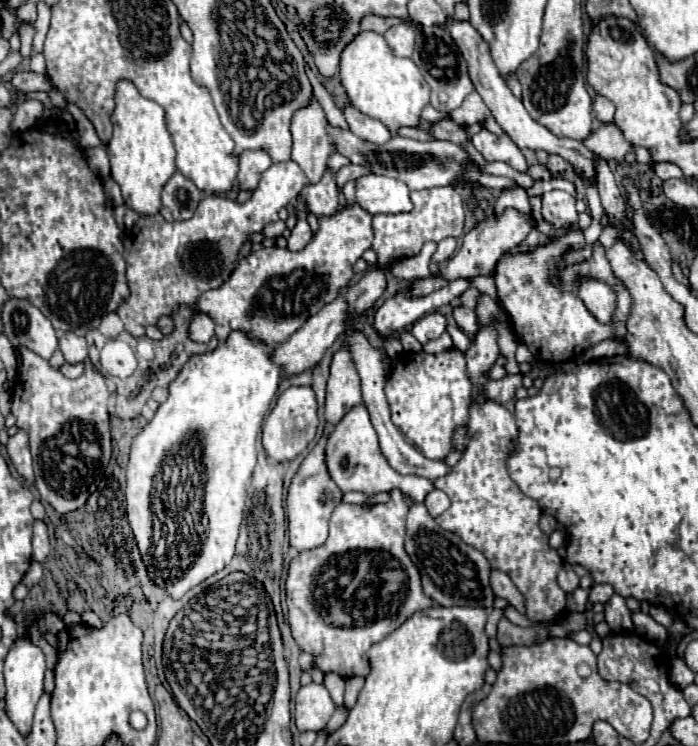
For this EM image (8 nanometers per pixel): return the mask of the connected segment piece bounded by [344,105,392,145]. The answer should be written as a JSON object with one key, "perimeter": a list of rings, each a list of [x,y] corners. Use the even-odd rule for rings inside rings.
{"perimeter":[[[346,105],[346,107],[344,107],[344,117],[346,117],[346,121],[348,121],[350,131],[352,131],[354,135],[366,139],[366,141],[372,141],[372,143],[376,143],[376,145],[382,145],[382,143],[386,143],[386,141],[392,137],[392,133],[390,133],[380,121],[370,119],[368,115],[360,113],[360,111],[358,111],[356,107],[352,107],[352,105]]]}

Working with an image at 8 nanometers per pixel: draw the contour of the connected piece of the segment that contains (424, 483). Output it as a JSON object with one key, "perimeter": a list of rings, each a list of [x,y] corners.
{"perimeter":[[[364,405],[348,411],[344,419],[336,427],[332,427],[326,441],[326,467],[342,493],[362,491],[366,495],[376,495],[398,487],[404,495],[410,495],[412,501],[424,501],[424,497],[434,489],[430,479],[418,475],[400,475],[388,465],[386,457],[380,451],[378,435],[370,423],[370,415]]]}

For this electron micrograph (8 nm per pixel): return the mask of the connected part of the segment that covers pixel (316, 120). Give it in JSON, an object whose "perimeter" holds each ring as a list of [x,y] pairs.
{"perimeter":[[[314,99],[312,105],[296,111],[294,119],[292,119],[292,139],[294,139],[294,145],[292,145],[292,159],[300,165],[300,169],[306,173],[308,181],[310,183],[318,183],[326,171],[326,159],[328,155],[334,151],[332,149],[332,143],[330,143],[330,137],[326,133],[326,115],[324,115],[324,109],[320,107],[320,103]]]}

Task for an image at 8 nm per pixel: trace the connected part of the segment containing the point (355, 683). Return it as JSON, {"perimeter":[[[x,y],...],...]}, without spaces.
{"perimeter":[[[352,677],[346,681],[346,697],[344,697],[344,705],[346,709],[352,709],[354,703],[356,703],[356,697],[358,697],[358,691],[362,689],[364,685],[364,677]]]}

